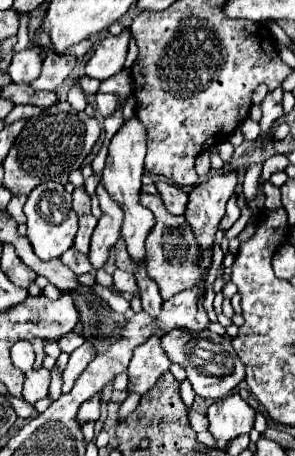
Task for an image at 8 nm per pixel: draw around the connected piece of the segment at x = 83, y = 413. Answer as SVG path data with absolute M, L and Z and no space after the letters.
M96 393L96 397L92 397L92 399L88 399L80 405L78 419L80 419L82 425L86 421L98 421L98 417L100 417L100 397L102 397L102 393Z

